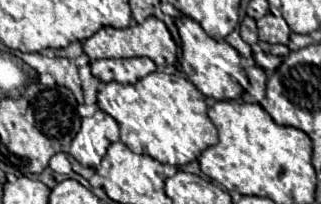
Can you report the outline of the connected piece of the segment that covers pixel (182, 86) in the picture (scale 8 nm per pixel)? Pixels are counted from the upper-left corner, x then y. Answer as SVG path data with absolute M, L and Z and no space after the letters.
M153 72L145 78L141 78L135 84L119 84L119 82L107 82L101 86L97 94L97 106L113 116L121 128L121 142L131 148L137 154L149 154L151 158L159 160L161 164L171 164L171 166L183 166L199 158L199 154L217 144L217 128L207 116L207 104L205 96L187 80L175 74L163 74L163 72Z

